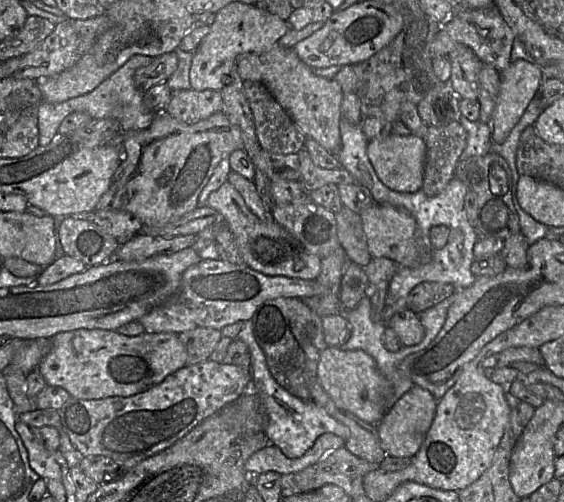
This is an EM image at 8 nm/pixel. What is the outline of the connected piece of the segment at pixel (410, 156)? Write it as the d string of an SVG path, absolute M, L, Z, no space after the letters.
M389 133L367 141L367 156L379 180L396 192L414 193L422 188L426 161L426 142L416 135Z

